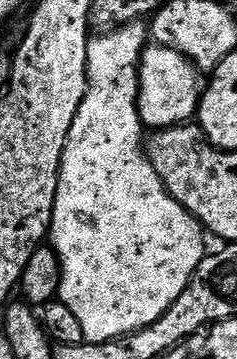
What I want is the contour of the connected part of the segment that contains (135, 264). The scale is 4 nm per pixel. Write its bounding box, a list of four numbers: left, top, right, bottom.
[50,21,206,343]

